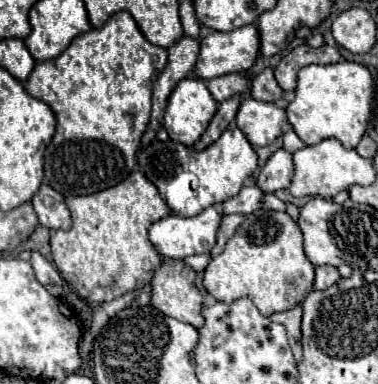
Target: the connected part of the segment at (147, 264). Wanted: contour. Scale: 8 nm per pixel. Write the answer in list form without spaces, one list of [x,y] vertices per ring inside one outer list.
[[[133,172],[121,184],[97,194],[69,196],[67,206],[73,216],[73,228],[51,232],[53,262],[83,300],[89,304],[111,302],[137,290],[137,286],[149,284],[163,258],[149,242],[147,230],[153,222],[171,214],[171,208],[145,174]]]

